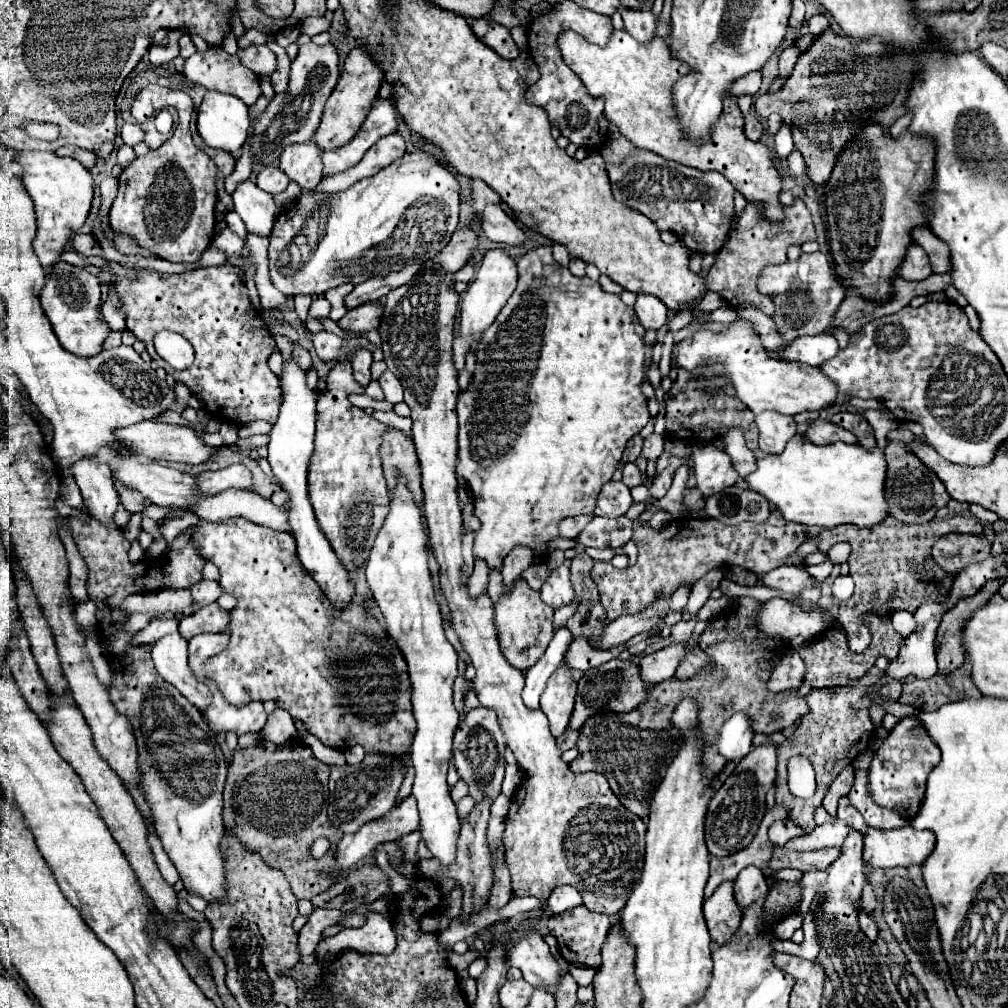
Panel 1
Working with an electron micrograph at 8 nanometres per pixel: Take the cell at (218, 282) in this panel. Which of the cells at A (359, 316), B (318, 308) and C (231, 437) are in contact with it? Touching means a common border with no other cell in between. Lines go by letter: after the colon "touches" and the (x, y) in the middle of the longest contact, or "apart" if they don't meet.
A: apart
B: apart
C: touches (230, 423)

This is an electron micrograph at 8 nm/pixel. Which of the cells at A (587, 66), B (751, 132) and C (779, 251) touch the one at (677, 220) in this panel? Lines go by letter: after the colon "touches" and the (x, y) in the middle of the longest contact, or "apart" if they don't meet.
A: touches (689, 166)
B: apart
C: touches (732, 228)

